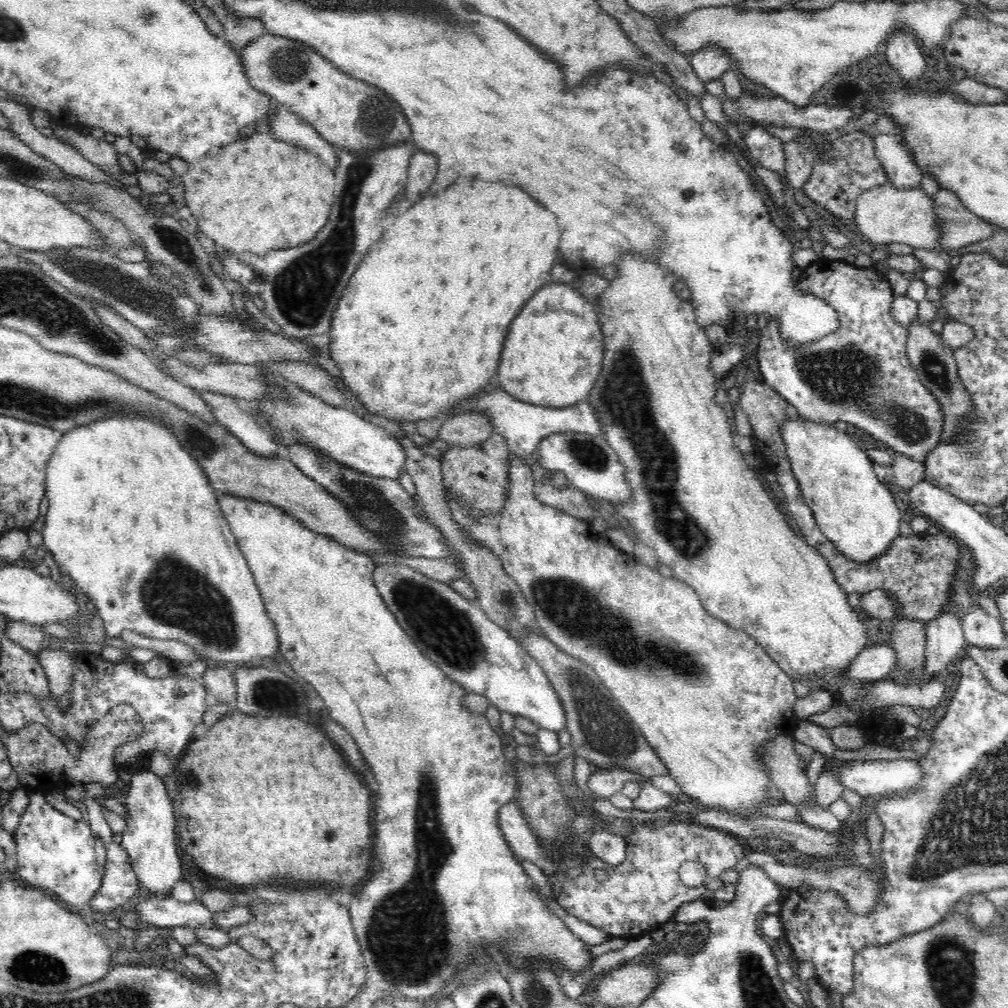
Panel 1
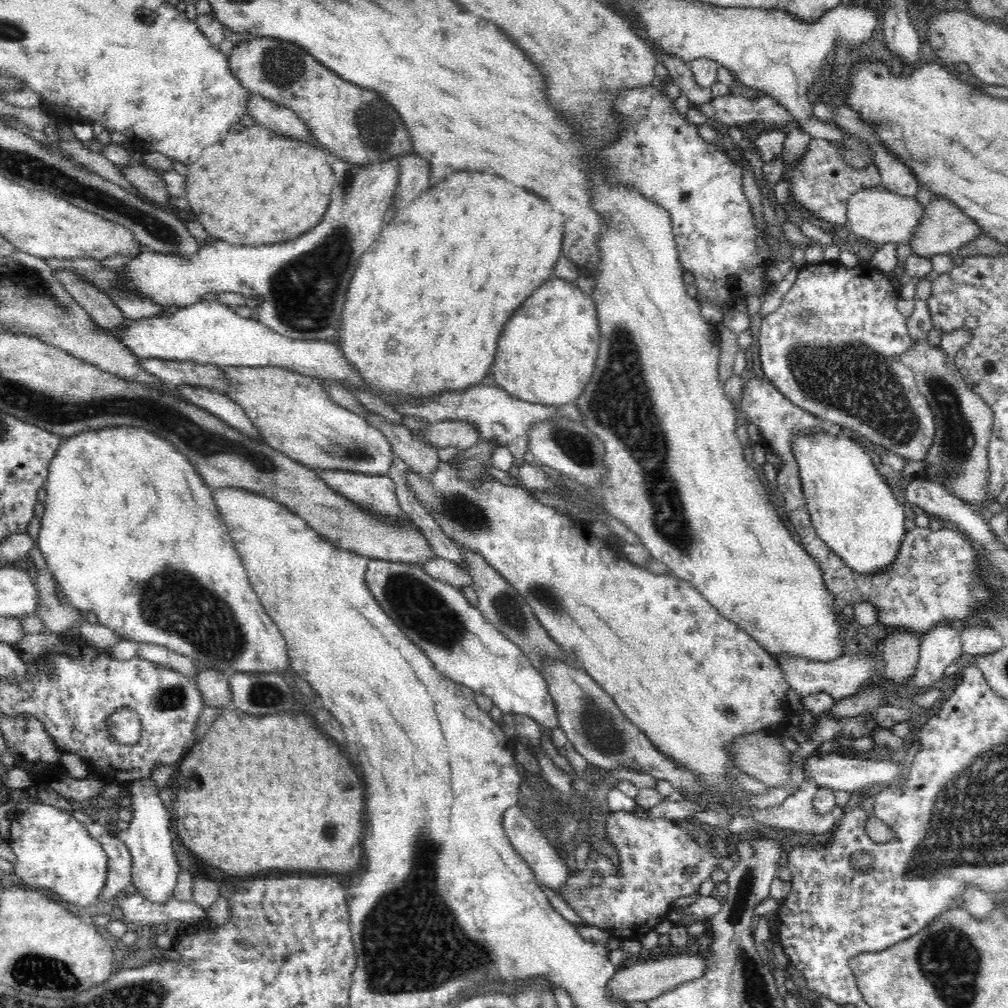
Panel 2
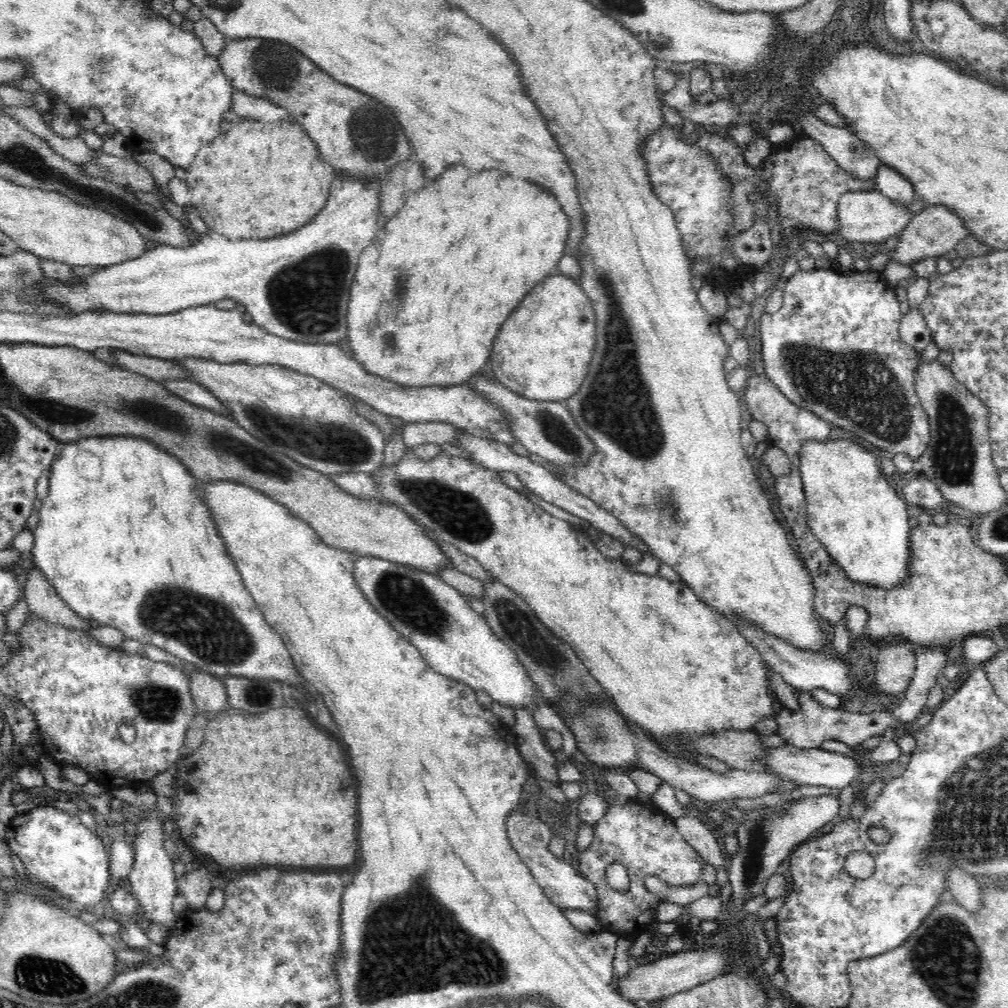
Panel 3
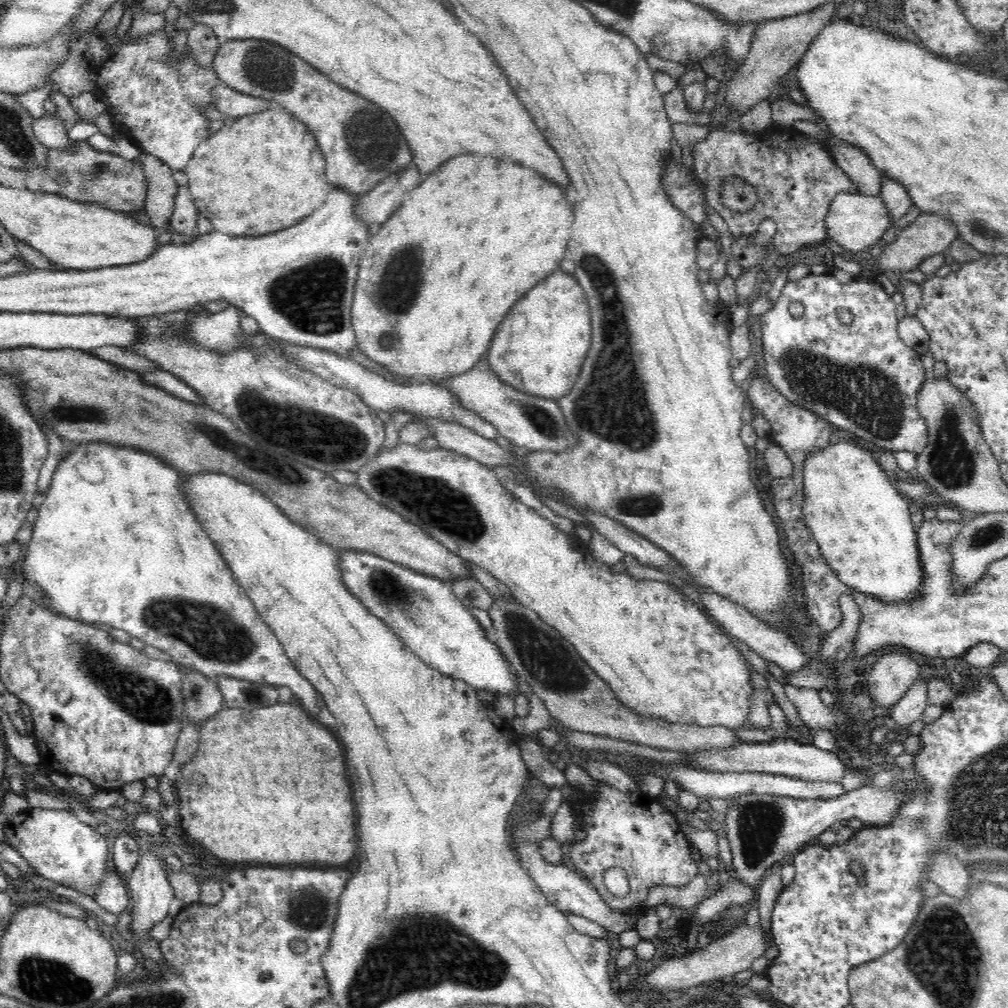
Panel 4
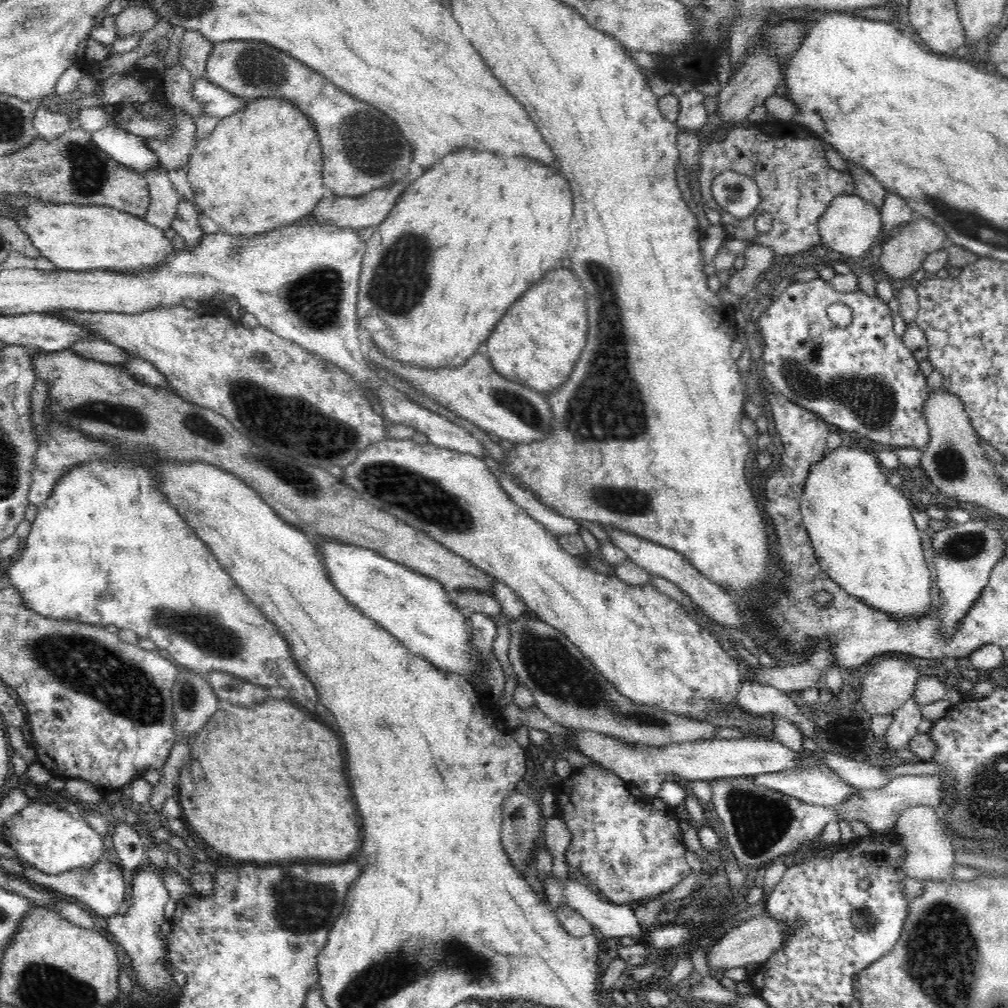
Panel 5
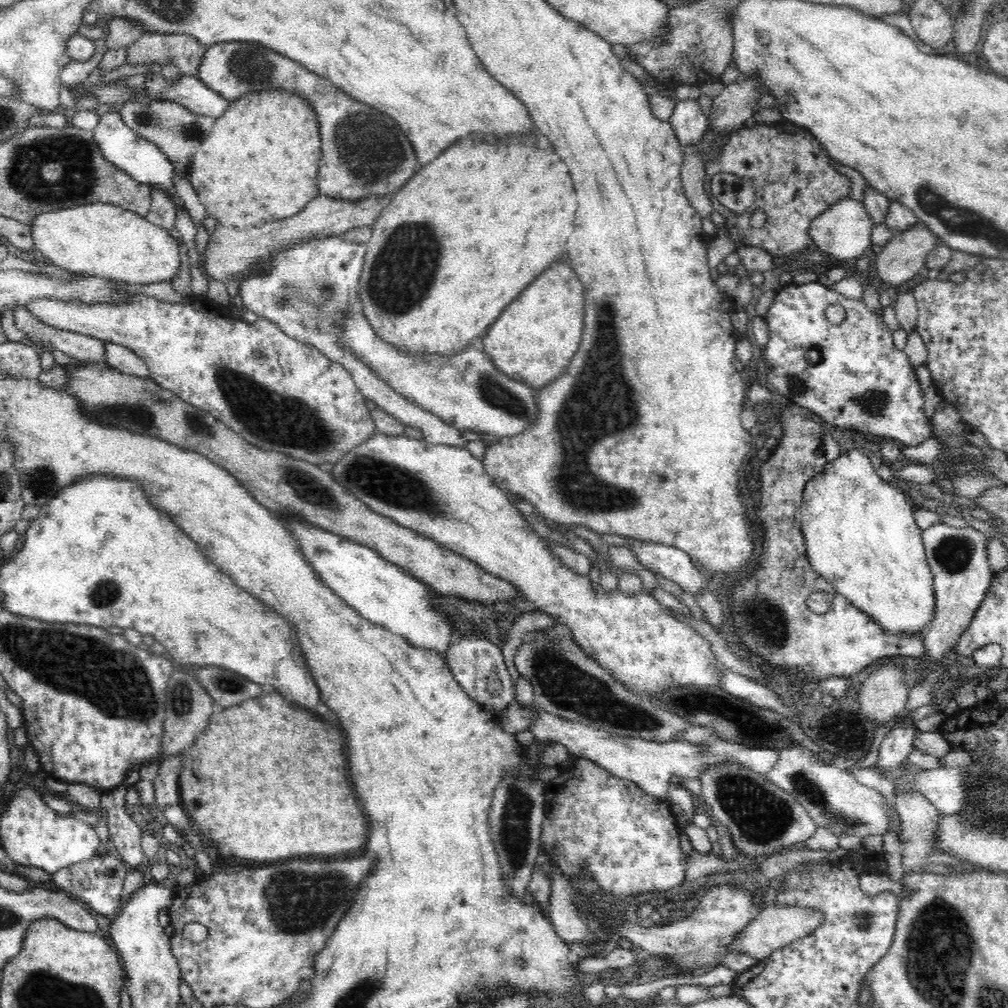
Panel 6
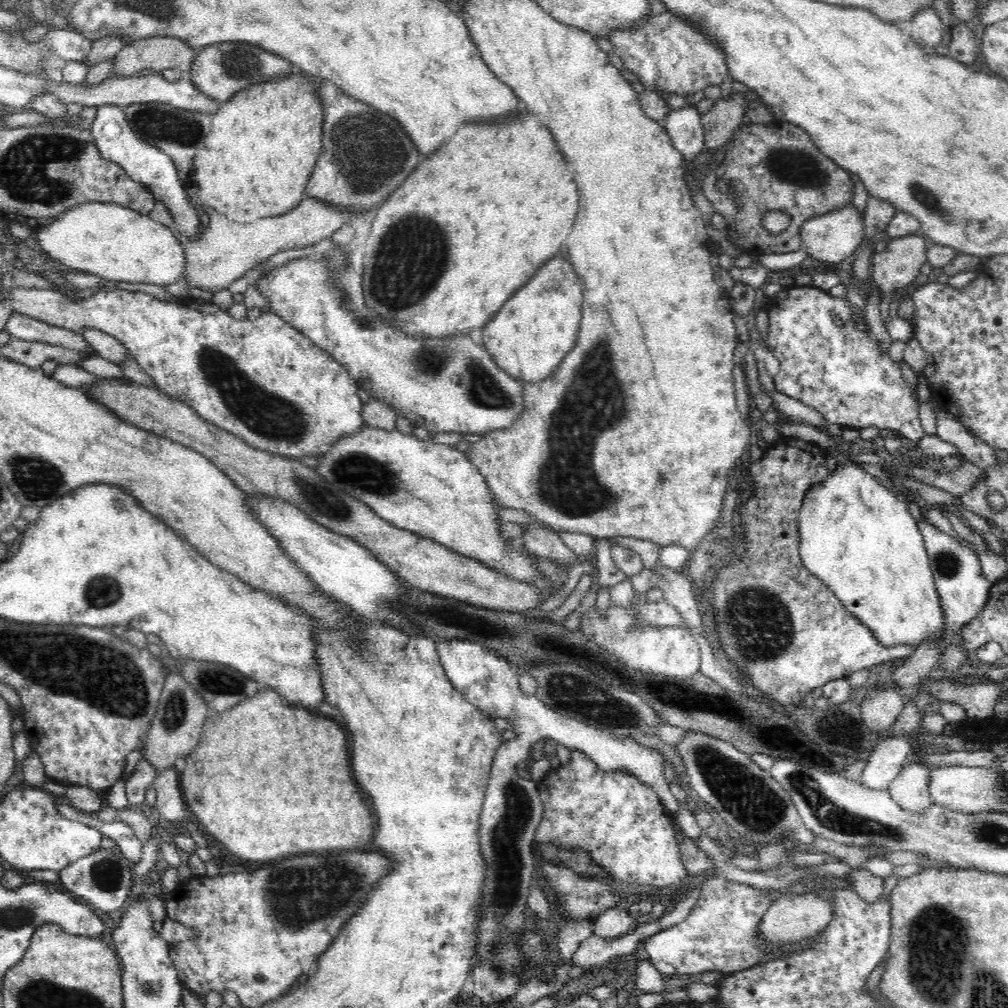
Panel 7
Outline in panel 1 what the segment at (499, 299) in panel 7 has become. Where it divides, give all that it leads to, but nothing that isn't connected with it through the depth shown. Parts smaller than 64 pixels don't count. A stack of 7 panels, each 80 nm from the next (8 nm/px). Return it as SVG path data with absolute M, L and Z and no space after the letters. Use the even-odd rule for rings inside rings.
M460 180L448 190L430 196L426 194L408 208L401 216L390 219L382 237L370 248L370 251L358 264L354 275L349 280L338 308L334 311L329 336L329 350L332 360L342 373L342 382L350 394L370 412L384 416L396 422L413 422L428 418L449 418L450 410L476 394L482 393L490 378L497 374L500 365L500 352L510 328L510 322L518 316L520 308L536 294L542 286L551 280L551 270L559 255L560 228L556 216L542 208L518 186L506 186L502 182L484 182L484 180Z

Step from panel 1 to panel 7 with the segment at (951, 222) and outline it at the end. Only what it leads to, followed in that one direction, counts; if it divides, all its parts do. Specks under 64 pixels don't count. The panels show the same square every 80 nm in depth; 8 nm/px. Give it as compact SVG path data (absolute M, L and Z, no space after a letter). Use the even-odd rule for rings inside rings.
M920 232L891 238L884 251L875 252L872 258L871 279L880 296L908 286L927 263L928 240Z

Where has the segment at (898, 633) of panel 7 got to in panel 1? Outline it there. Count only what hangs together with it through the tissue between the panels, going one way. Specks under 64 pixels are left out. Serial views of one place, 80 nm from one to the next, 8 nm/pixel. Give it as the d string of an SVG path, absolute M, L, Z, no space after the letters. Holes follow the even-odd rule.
M793 419L785 420L780 427L780 434L782 435L783 443L786 447L786 452L788 458L791 462L791 467L800 485L800 490L802 491L803 497L807 506L812 509L812 514L820 530L834 545L838 548L838 551L843 555L846 555L849 559L856 561L856 563L867 563L869 560L875 559L877 556L883 555L887 551L887 548L893 543L893 540L900 536L900 510L896 506L894 497L890 493L889 488L886 488L886 485L883 481L880 481L876 476L875 471L873 470L873 461L870 460L870 457L867 455L867 452L863 447L860 447L856 441L854 441L846 432L839 432L834 425L828 424L827 422L817 422L811 421L808 419Z

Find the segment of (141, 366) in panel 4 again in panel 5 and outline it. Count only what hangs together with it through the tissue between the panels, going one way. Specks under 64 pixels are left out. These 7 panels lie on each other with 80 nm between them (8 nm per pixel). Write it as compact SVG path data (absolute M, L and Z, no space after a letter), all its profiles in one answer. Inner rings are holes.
M84 340L84 342L76 342L70 348L74 353L86 358L87 360L96 360L100 363L124 365L128 356L131 354L116 346L108 340Z

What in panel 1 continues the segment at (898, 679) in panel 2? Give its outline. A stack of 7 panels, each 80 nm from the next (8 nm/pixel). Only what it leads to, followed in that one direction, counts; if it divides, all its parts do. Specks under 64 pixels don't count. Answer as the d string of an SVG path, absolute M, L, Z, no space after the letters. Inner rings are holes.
M902 617L895 621L893 626L892 636L890 643L896 651L896 668L894 670L916 670L916 668L924 667L924 660L926 660L926 623L918 619L908 619L908 617Z

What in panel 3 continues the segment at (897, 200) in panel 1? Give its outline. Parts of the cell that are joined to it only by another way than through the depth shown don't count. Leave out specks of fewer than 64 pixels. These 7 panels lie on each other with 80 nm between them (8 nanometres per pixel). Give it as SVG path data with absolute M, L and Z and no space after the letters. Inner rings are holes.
M879 190L847 192L840 196L836 222L838 230L850 246L863 246L874 243L882 246L889 238L898 237L908 227L914 213L910 205L897 205L892 199L884 196Z

